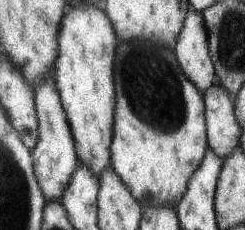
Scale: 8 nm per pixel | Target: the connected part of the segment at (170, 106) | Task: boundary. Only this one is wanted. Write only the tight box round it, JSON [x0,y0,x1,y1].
[109,39,208,211]

